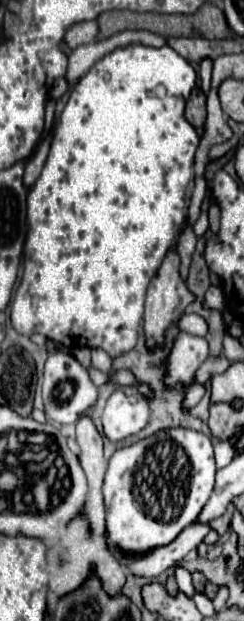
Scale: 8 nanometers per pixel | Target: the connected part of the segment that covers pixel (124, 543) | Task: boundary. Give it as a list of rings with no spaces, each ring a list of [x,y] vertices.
[[[167,429],[139,443],[113,453],[105,473],[103,497],[107,511],[107,539],[111,547],[125,555],[143,555],[157,547],[169,545],[177,535],[191,525],[205,507],[215,483],[215,459],[211,437],[193,429]]]

